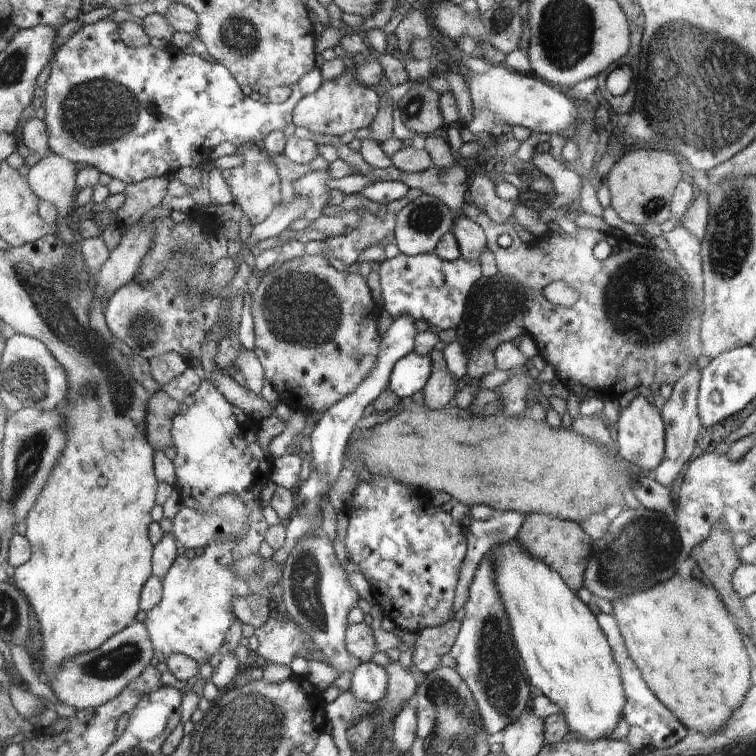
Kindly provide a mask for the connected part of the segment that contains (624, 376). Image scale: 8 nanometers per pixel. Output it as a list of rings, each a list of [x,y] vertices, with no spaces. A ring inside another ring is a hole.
[[[313,133],[310,141],[318,146],[322,145],[324,138],[330,138],[328,142],[337,149],[339,158],[357,168],[354,174],[366,176],[374,183],[399,181],[406,184],[408,189],[420,189],[422,193],[436,197],[458,216],[466,216],[482,228],[487,239],[487,248],[494,254],[499,273],[518,284],[521,293],[525,296],[523,326],[526,334],[534,339],[541,362],[551,364],[564,386],[580,400],[597,398],[605,403],[612,398],[620,398],[625,392],[634,390],[634,388],[657,394],[661,385],[673,386],[689,371],[691,357],[684,348],[680,348],[679,336],[691,320],[693,297],[691,287],[686,282],[687,277],[670,248],[659,251],[652,245],[639,246],[630,242],[627,237],[609,234],[605,228],[596,230],[596,228],[586,227],[580,228],[575,238],[560,232],[557,228],[551,228],[547,234],[535,238],[532,243],[522,243],[511,224],[508,222],[495,224],[467,199],[467,189],[473,167],[460,159],[448,169],[434,166],[420,173],[401,172],[393,165],[386,169],[374,169],[363,160],[359,152],[353,151],[349,145],[340,144],[338,137]],[[503,233],[512,238],[512,244],[508,248],[501,248],[497,244],[497,237]],[[600,240],[606,240],[612,247],[612,254],[606,260],[597,260],[593,254],[593,248]],[[554,282],[564,282],[573,289],[575,299],[570,307],[551,304],[542,295],[543,289]]]

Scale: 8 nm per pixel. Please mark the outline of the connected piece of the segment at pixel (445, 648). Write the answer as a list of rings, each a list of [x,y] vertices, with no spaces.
[[[450,619],[448,623],[427,627],[412,641],[414,653],[412,662],[424,674],[435,671],[442,656],[452,651],[461,631],[461,622]]]

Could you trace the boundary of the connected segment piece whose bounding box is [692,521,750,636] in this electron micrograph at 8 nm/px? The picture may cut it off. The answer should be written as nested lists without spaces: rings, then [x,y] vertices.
[[[718,521],[713,524],[709,539],[706,539],[693,549],[692,557],[699,569],[704,573],[706,580],[711,582],[712,587],[721,594],[721,598],[725,601],[726,608],[729,609],[730,614],[738,619],[742,631],[748,632],[747,636],[749,636],[749,619],[747,618],[746,611],[743,610],[742,600],[736,595],[731,584],[732,574],[741,566],[741,561],[738,552],[736,552],[733,534],[723,521]]]

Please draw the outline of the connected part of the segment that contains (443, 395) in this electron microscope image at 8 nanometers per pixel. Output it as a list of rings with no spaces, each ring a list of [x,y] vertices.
[[[434,350],[430,355],[431,376],[424,389],[424,408],[442,411],[455,397],[457,382],[447,370],[443,352]]]

